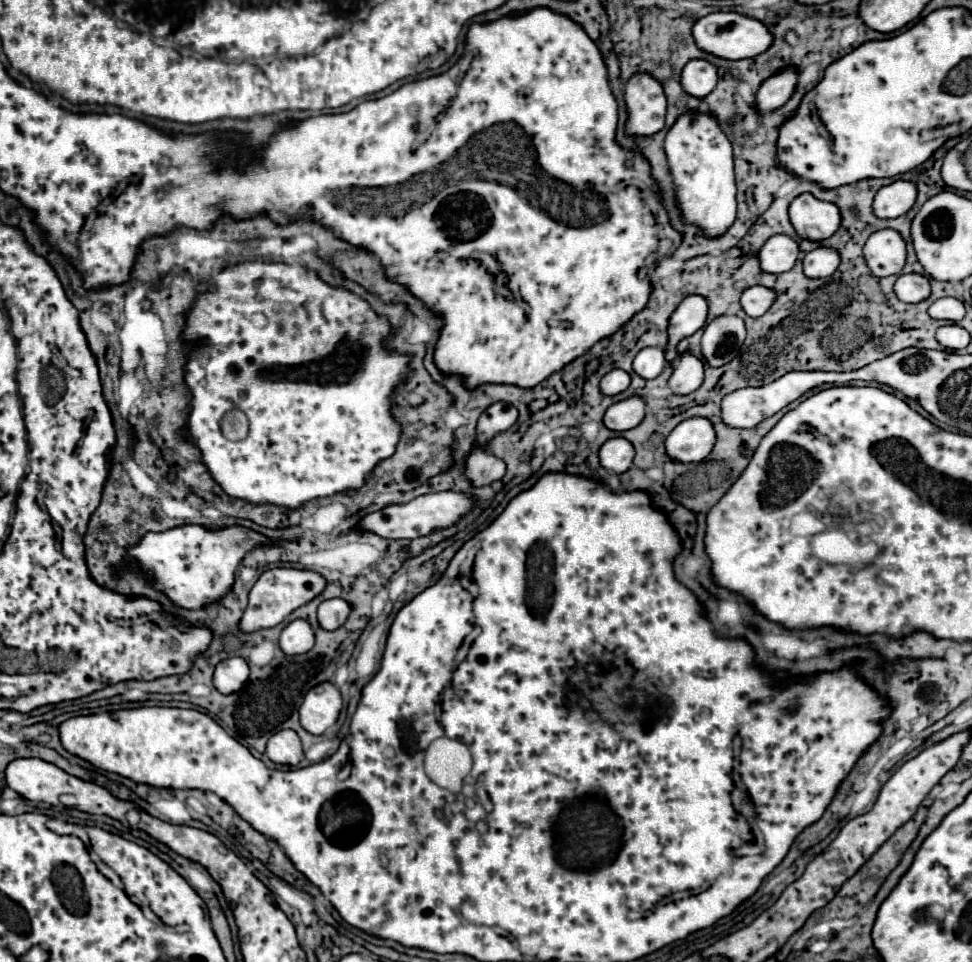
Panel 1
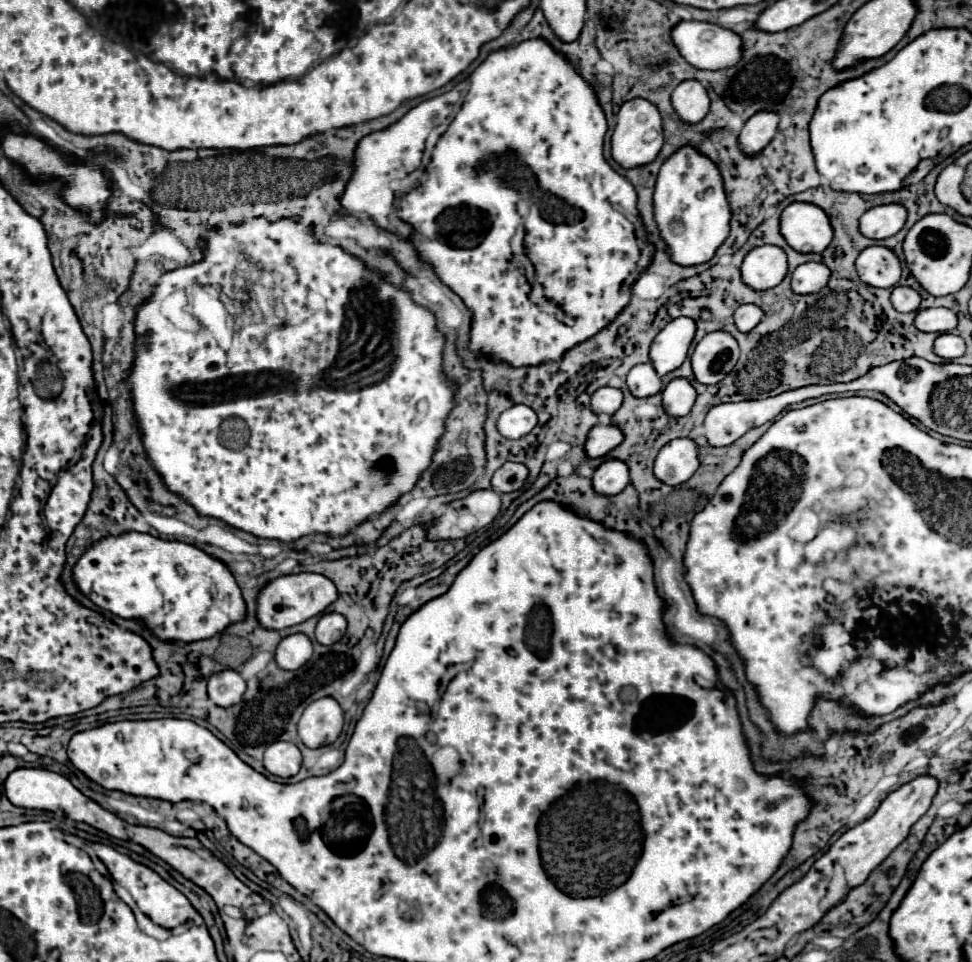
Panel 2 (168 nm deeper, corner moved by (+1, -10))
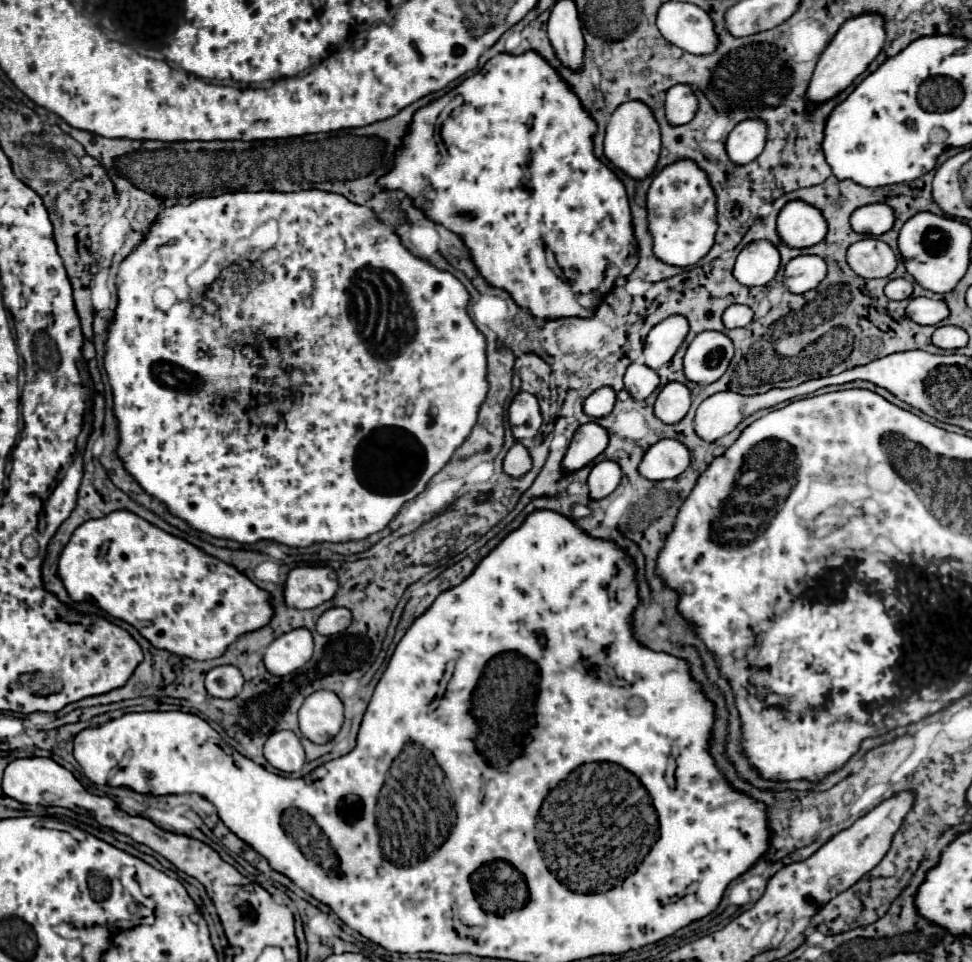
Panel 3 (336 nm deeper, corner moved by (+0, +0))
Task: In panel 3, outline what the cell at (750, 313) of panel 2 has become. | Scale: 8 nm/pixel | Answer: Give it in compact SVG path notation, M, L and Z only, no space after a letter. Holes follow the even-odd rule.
M732 304L730 308L726 308L722 322L726 324L726 328L738 328L738 326L748 326L754 318L754 312L750 306L744 304Z

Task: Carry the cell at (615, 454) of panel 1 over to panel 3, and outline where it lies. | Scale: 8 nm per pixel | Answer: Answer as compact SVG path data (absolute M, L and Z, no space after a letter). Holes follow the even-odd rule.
M612 460L598 462L588 476L590 496L594 496L596 500L606 498L608 494L612 494L616 490L620 480L622 480L622 468L616 462L612 462Z

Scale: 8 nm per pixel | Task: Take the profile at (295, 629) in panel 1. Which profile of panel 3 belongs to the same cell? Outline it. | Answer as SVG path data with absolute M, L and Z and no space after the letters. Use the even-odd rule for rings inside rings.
M296 628L292 632L276 638L264 652L264 664L274 676L284 676L306 664L312 656L312 634L306 628Z

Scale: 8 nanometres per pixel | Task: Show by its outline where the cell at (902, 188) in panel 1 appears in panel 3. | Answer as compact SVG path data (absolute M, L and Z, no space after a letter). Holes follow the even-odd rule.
M876 202L854 210L850 224L856 232L868 234L868 236L880 236L894 226L894 220L896 220L894 208L884 202Z

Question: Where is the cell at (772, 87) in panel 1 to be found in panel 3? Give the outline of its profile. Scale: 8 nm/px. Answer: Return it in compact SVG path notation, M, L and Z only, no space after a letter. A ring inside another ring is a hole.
M760 118L742 120L740 124L736 124L736 128L730 132L726 140L726 152L730 160L736 164L748 164L762 152L766 136L768 136L768 126L764 120Z

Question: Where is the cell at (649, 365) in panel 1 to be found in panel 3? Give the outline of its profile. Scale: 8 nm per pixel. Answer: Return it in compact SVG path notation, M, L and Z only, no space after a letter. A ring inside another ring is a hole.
M634 362L624 374L624 386L634 400L644 400L660 386L660 376L650 366Z

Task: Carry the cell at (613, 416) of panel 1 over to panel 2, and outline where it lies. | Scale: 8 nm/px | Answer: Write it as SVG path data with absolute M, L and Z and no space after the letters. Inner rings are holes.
M595 426L585 440L585 454L589 458L605 458L615 446L623 442L623 434L617 426Z

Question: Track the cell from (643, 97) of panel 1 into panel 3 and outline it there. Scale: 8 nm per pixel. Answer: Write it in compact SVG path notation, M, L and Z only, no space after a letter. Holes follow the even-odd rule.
M630 100L616 108L606 126L604 154L614 166L624 170L634 180L642 180L642 176L648 176L652 172L660 154L660 126L652 110L644 102Z

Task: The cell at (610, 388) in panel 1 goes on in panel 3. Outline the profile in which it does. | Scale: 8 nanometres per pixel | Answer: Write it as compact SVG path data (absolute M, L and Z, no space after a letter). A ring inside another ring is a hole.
M602 386L598 390L594 390L586 402L584 402L584 412L592 418L602 418L602 416L608 416L612 412L616 404L616 392L614 388L610 386Z

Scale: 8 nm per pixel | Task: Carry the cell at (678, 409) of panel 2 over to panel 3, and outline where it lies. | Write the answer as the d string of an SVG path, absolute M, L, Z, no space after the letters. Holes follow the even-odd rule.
M680 382L666 384L660 390L656 404L654 404L656 416L666 424L674 424L682 420L688 408L690 408L690 390L686 384L680 384Z

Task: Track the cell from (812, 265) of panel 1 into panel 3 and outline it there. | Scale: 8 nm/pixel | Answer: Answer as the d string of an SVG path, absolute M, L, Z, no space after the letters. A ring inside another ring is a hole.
M798 256L786 264L784 284L790 292L802 294L816 288L826 276L826 262L820 256Z

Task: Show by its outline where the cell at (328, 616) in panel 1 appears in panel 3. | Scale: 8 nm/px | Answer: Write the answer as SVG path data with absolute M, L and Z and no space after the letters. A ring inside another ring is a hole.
M328 608L318 618L316 630L322 636L332 636L332 634L338 634L338 632L346 630L350 626L350 620L352 620L352 614L350 614L348 608Z

